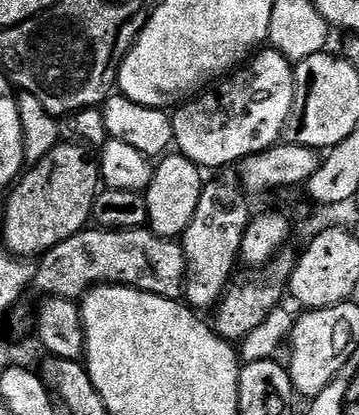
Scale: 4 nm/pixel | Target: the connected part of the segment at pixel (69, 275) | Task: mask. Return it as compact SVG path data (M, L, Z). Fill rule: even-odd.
M148 229L80 231L75 237L67 237L67 241L46 251L35 267L35 287L45 297L74 301L102 285L134 287L164 299L180 300L185 294L186 284L184 246L177 239L164 239Z

